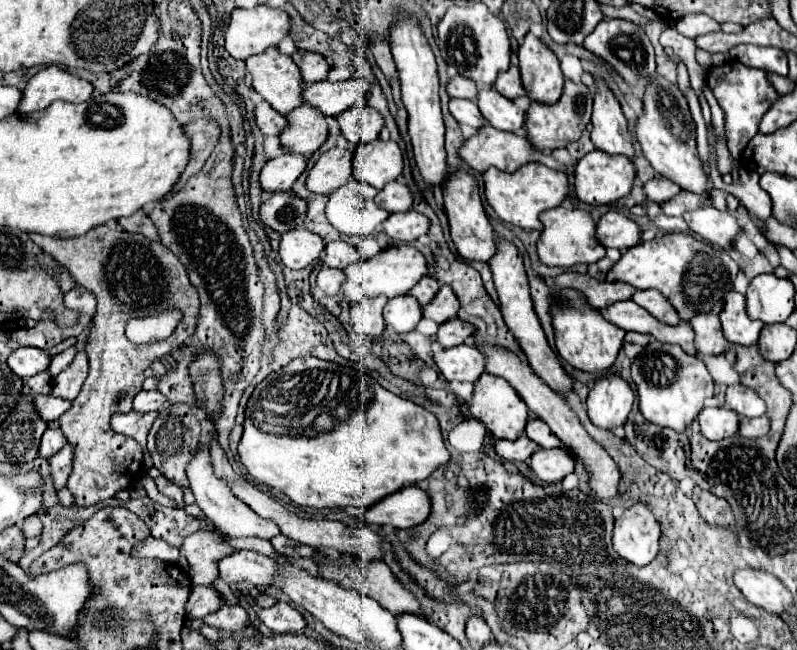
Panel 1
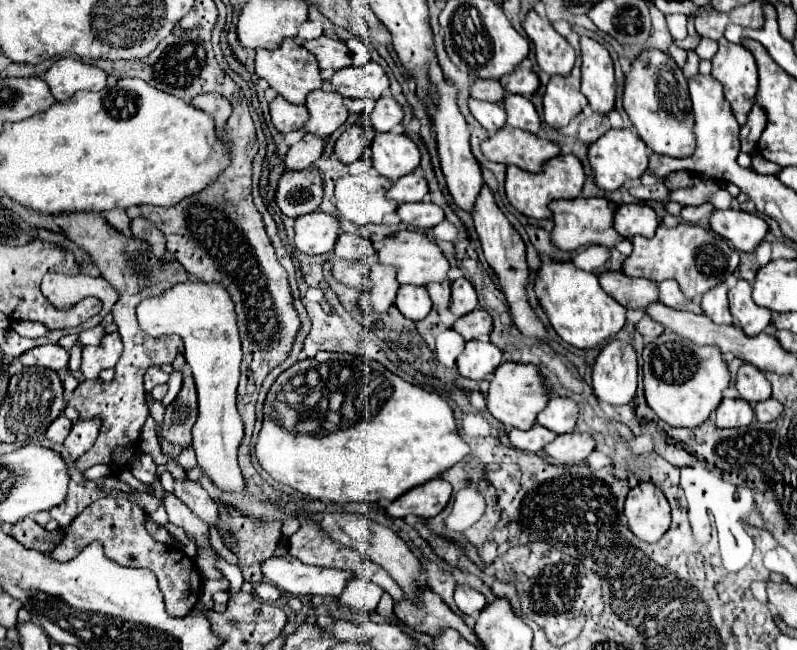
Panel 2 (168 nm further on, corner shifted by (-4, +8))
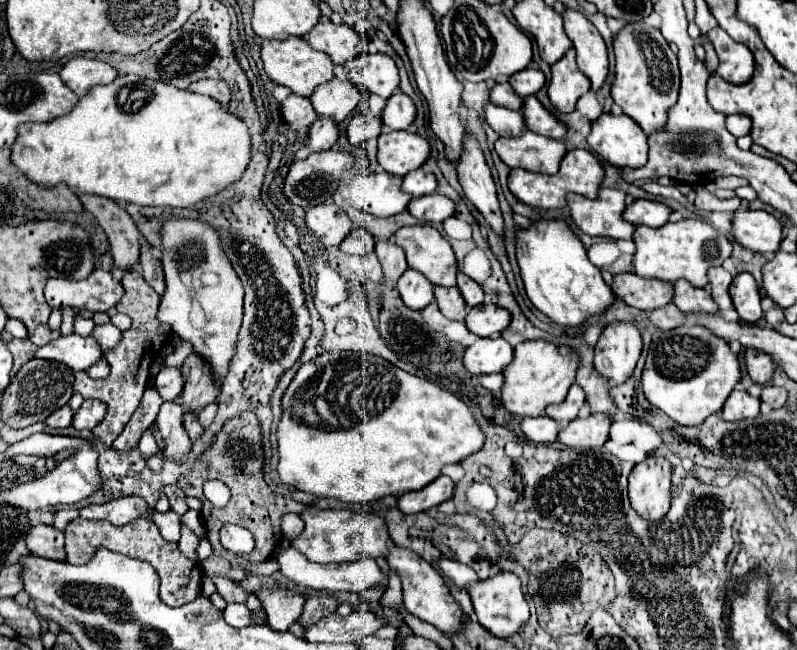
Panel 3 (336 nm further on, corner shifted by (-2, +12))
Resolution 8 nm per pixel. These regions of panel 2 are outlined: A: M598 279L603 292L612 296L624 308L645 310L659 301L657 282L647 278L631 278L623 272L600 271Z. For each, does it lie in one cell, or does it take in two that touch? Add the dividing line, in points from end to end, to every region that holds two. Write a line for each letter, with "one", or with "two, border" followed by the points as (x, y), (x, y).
A: one

